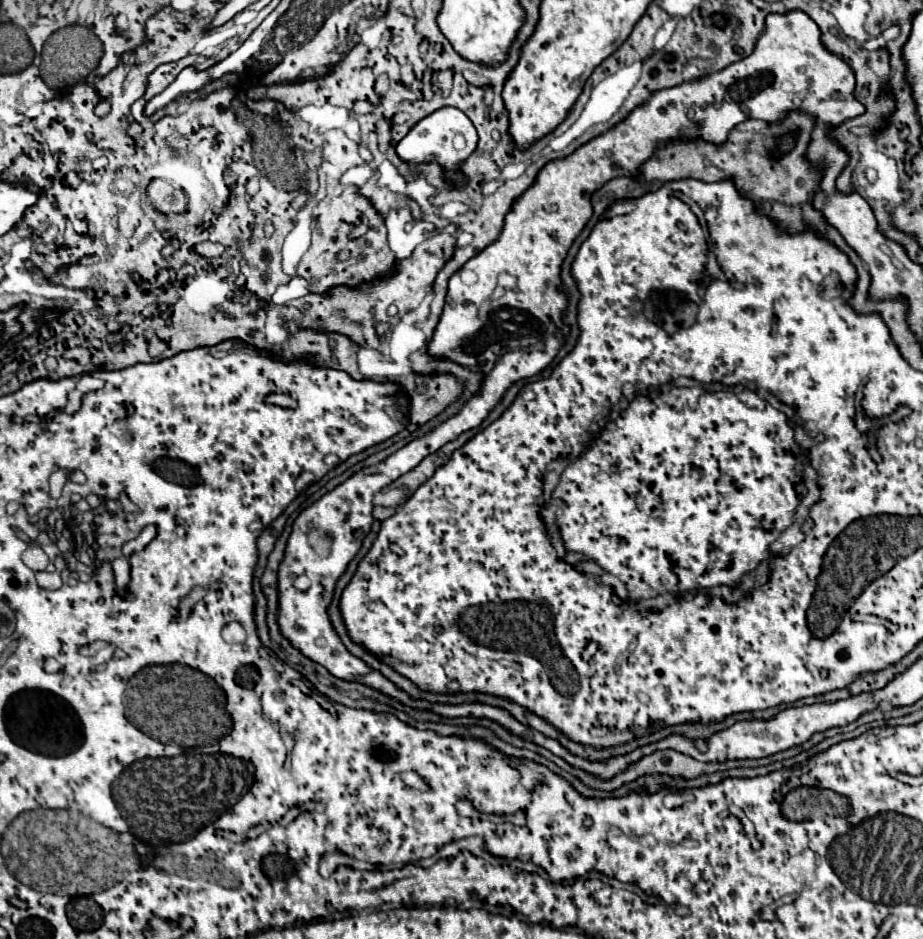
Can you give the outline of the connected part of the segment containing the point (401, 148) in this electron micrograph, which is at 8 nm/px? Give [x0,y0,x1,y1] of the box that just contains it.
[396,107,478,189]

